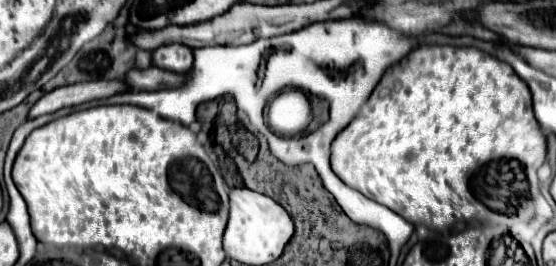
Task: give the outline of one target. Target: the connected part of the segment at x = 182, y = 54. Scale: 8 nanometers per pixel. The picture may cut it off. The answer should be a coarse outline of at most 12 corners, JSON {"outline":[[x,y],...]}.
{"outline":[[181,43],[159,47],[153,65],[187,73],[193,65],[193,49]]}

